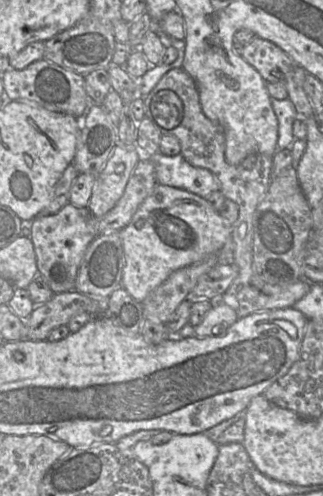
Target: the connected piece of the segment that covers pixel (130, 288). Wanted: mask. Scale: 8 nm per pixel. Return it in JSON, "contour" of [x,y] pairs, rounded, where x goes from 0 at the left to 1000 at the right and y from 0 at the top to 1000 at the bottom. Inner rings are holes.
{"contour":[[[486,369],[474,387],[437,409],[406,446],[368,466],[387,512],[387,536],[381,542],[375,579],[384,581],[421,607],[440,611],[452,597],[502,573],[539,546],[619,526],[650,512],[675,508],[706,486],[718,484],[715,466],[718,452],[690,442],[681,435],[678,425],[666,423],[638,399],[567,381]]]}

